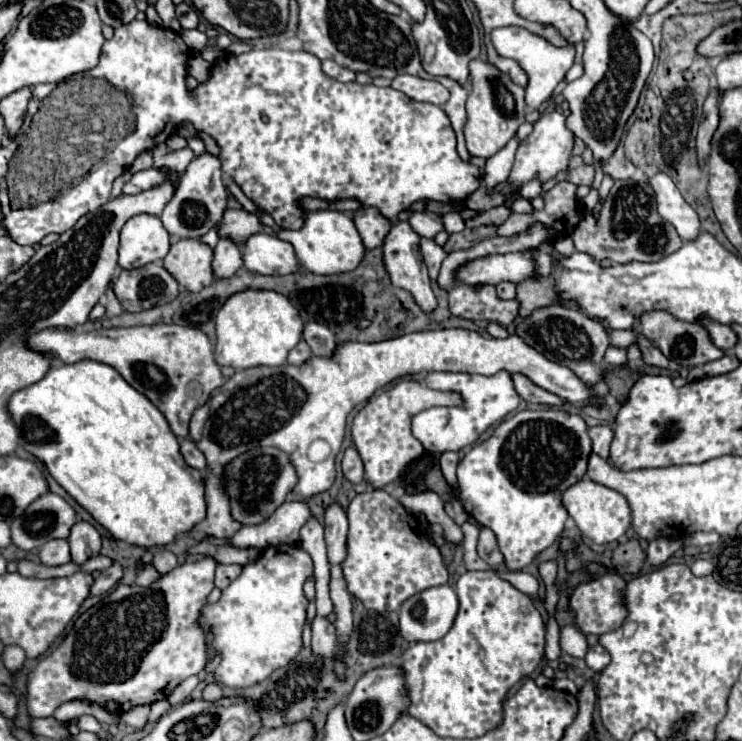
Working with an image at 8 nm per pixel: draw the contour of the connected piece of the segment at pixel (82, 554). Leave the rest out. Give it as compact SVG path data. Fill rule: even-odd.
M76 521L68 535L70 553L74 563L84 563L100 553L100 533L88 521Z

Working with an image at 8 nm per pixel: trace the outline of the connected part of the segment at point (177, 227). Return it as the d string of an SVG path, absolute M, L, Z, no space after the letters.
M204 153L186 167L186 173L172 197L172 201L164 207L160 219L170 235L178 239L200 239L210 229L218 227L222 221L222 215L226 211L226 199L228 191L222 183L222 171L220 171L220 159Z

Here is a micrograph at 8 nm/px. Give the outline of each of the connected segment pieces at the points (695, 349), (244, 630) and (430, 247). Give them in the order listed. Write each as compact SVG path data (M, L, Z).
M652 311L646 315L646 329L660 329L646 335L658 337L654 341L658 341L660 351L680 367L704 365L724 357L724 351L712 343L708 331L698 323L676 321L670 313Z
M298 543L268 547L258 561L246 565L240 577L222 589L222 597L214 605L206 603L200 609L198 627L206 635L214 633L206 653L208 659L220 657L214 669L220 685L248 689L262 683L278 667L286 667L298 655L308 607L302 587L308 579L314 579L312 557Z
M422 239L420 241L420 247L422 247L422 257L424 257L424 263L428 267L428 273L430 273L430 279L436 281L438 277L438 271L440 271L440 265L446 257L446 251L434 243L434 239Z

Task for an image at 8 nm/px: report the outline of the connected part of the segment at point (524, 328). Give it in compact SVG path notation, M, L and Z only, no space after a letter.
M560 303L534 309L526 319L516 321L514 333L522 337L538 353L542 353L546 359L558 361L560 365L572 369L586 385L594 385L596 381L602 381L604 369L600 363L610 343L610 337L606 327L598 319L584 315L580 309L566 307Z

